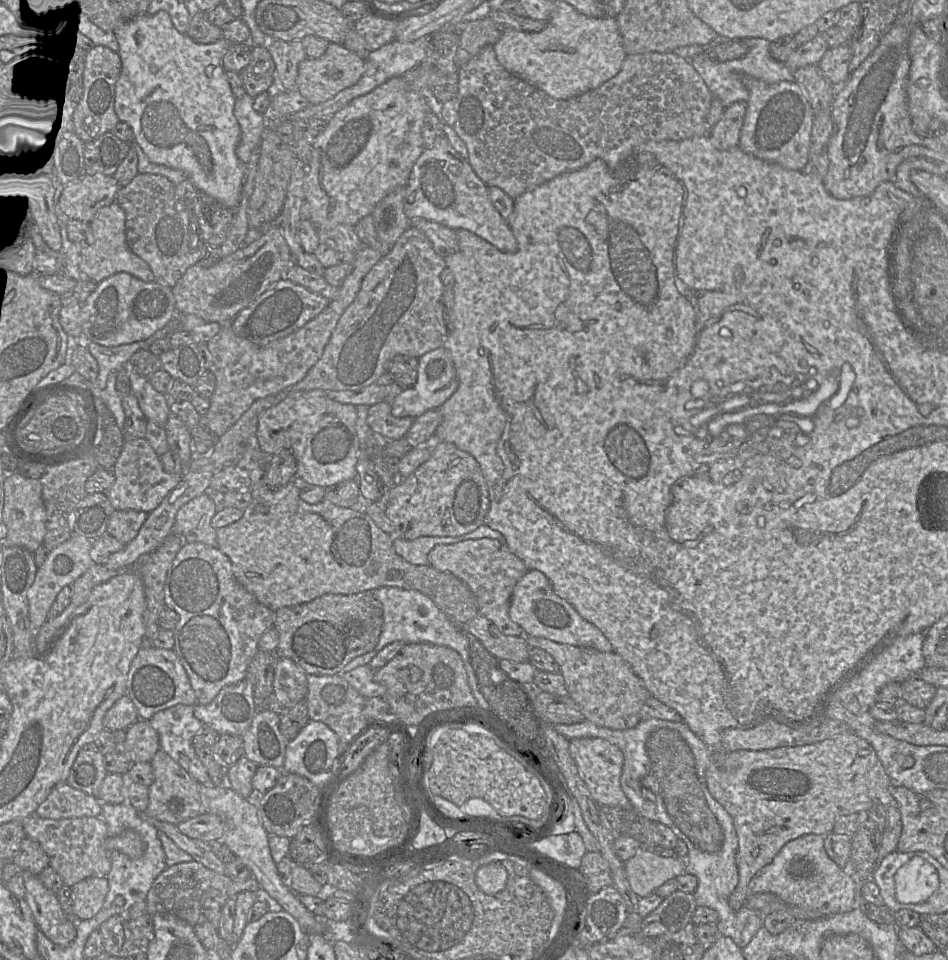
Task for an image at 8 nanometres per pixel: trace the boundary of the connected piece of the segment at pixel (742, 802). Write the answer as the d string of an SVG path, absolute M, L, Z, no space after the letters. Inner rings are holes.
M852 731L803 746L718 752L712 756L705 776L708 791L731 815L738 836L736 863L739 883L729 897L729 906L734 911L745 906L750 896L749 884L755 874L770 864L786 843L806 834L825 836L832 832L836 820L841 816L866 814L874 805L883 805L887 812L887 824L882 833L878 861L897 850L902 820L899 805L892 795L890 778L872 746Z

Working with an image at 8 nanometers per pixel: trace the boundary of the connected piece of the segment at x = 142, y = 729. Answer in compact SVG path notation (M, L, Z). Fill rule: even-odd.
M139 719L126 729L126 737L120 749L134 763L150 763L160 749L159 735L149 721Z

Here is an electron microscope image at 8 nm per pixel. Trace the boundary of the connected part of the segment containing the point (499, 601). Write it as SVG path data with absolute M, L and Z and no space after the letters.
M479 538L438 544L429 552L428 561L436 570L450 572L467 585L476 598L479 615L490 620L500 632L513 636L523 635L523 629L510 618L509 607L513 589L528 568L505 543L491 538Z

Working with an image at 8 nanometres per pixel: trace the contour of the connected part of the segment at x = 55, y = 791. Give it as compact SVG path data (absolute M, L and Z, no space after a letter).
M65 782L51 789L35 814L47 819L100 817L101 806L95 797Z

